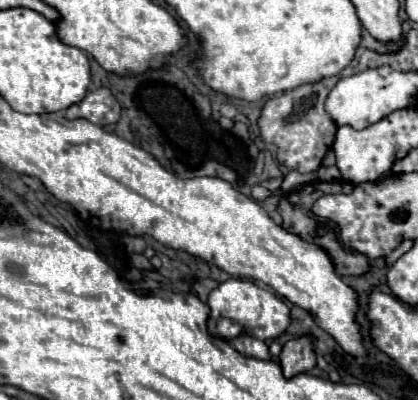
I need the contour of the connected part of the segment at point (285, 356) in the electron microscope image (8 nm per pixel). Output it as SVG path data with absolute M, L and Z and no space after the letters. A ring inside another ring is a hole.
M309 336L299 338L299 340L289 340L279 354L279 364L281 364L285 378L293 378L295 374L313 370L315 368L315 352L311 348Z

